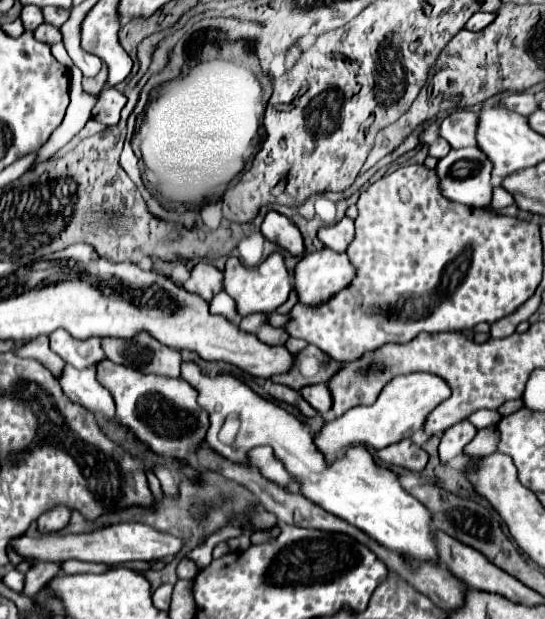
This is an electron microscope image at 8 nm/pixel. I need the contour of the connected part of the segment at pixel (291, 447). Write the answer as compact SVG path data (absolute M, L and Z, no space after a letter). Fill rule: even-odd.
M183 362L179 378L189 382L199 392L197 402L209 414L211 422L205 442L213 450L219 450L221 456L229 458L231 462L245 462L249 450L261 444L269 444L275 458L281 460L281 464L293 478L297 478L297 484L301 484L299 492L305 498L357 526L367 536L381 542L381 546L407 556L415 566L425 560L437 562L437 546L433 538L435 528L431 526L429 512L425 510L425 506L421 506L421 502L413 500L411 494L401 488L397 476L389 468L375 464L365 446L351 446L343 456L337 458L337 462L327 464L323 454L317 452L319 448L315 446L313 434L309 432L305 422L301 422L295 414L287 412L279 404L255 394L245 382L237 380L235 376L219 374L211 378L203 374L195 362ZM229 412L237 414L241 426L235 440L231 444L223 444L219 440L219 430Z

